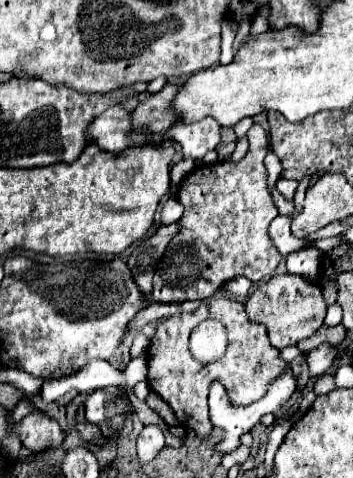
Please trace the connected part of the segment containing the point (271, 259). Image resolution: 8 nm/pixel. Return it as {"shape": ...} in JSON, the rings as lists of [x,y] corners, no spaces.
{"shape":[[[254,125],[248,131],[248,141],[250,149],[240,163],[218,161],[202,165],[182,181],[176,195],[184,205],[182,231],[172,239],[154,273],[152,301],[184,303],[206,299],[234,277],[242,275],[258,283],[274,273],[282,257],[268,237],[268,225],[278,215],[266,185],[264,157],[268,139],[264,129]]]}

